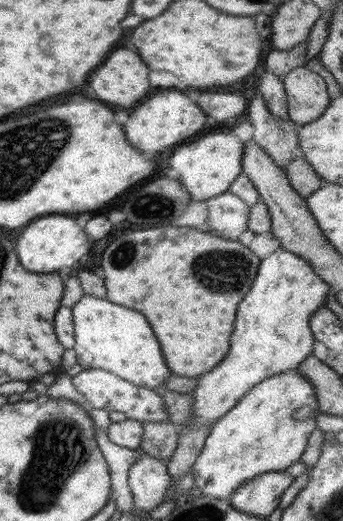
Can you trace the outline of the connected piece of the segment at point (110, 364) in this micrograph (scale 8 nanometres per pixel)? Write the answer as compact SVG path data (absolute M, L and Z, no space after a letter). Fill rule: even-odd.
M91 295L83 296L70 309L74 322L77 362L84 369L108 370L137 386L158 392L163 389L166 380L173 374L163 360L161 346L149 322L139 312Z

